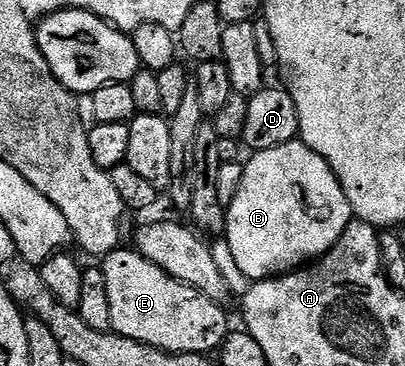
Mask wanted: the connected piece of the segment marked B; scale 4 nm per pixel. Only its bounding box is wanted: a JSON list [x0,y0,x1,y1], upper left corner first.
[223,140,354,282]

